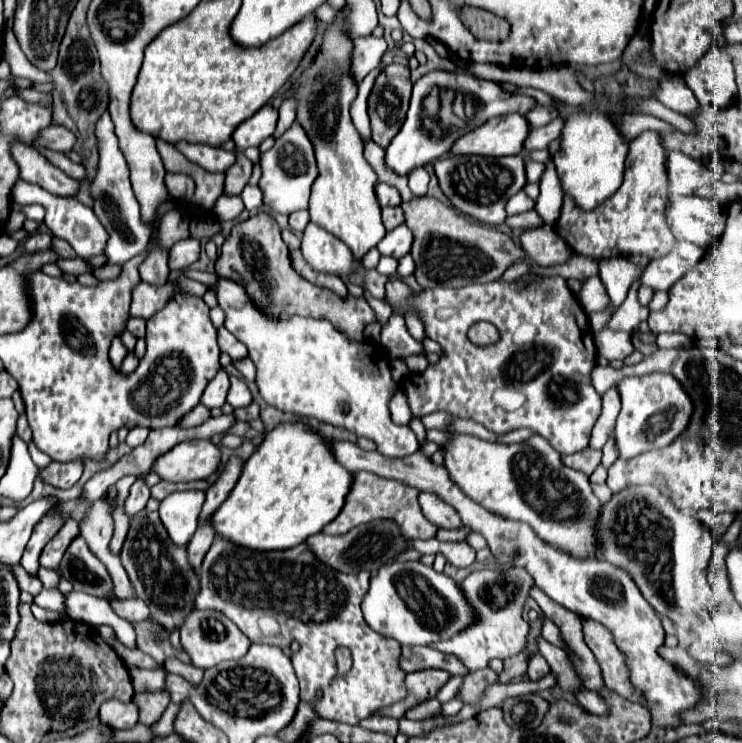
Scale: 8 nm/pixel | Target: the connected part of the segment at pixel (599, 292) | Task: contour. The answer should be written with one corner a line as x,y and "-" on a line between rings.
595,275
595,277
589,277
585,283
583,283
583,289
581,289
581,295
579,295
579,303
581,307
587,311
587,313
593,313
593,311
603,311
607,305
609,305
609,295
601,283
601,279

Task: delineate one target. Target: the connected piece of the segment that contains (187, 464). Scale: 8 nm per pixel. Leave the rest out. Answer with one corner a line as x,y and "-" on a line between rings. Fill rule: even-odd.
207,439
185,441
157,459
153,471
163,481
199,481
211,477
221,463
221,449

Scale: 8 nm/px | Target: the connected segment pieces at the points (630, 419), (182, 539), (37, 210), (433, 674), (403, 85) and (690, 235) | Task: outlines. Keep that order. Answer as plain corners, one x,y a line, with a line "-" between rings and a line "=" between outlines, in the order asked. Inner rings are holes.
651,373
643,377
625,377
619,383
621,411
615,425
615,439
621,459
637,457
651,449
661,449
677,435
685,431
693,415
693,401
685,395
685,389
669,373
=
175,491
161,501
159,517
175,547
185,547
193,537
203,501
203,491
=
13,203
13,209
23,209
27,219
32,219
35,221
43,221
45,216
45,209
41,205
29,205
29,207
23,207
23,205
17,205
=
427,669
427,671
415,671
415,673
407,673
405,675
405,687
407,687
407,695
405,699
401,699
401,703
393,703
391,707
385,707
380,711
375,711
373,715
380,714
385,717
395,717
401,719
403,713
415,705
419,705
421,701
435,697
437,691
445,685
445,681
451,675
447,671
435,671
435,669
=
391,63
377,77
375,87
369,95
369,117
371,117
371,139
387,147
399,133
411,97
409,67
=
671,195
671,201
667,205
667,221
675,231
683,231
683,237
687,241
693,241
701,249
711,249
717,239
721,239
725,231
725,215
721,213
715,199
701,199
701,197
681,197

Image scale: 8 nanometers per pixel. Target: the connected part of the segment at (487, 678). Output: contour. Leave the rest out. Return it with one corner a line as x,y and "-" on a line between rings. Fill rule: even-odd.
489,667
481,669
481,671
467,673
467,675
463,677
463,685
461,685
457,697
465,699
465,703
475,703
475,701
479,701
479,697
483,695
485,687
491,685
493,681
497,681
497,673
491,671

